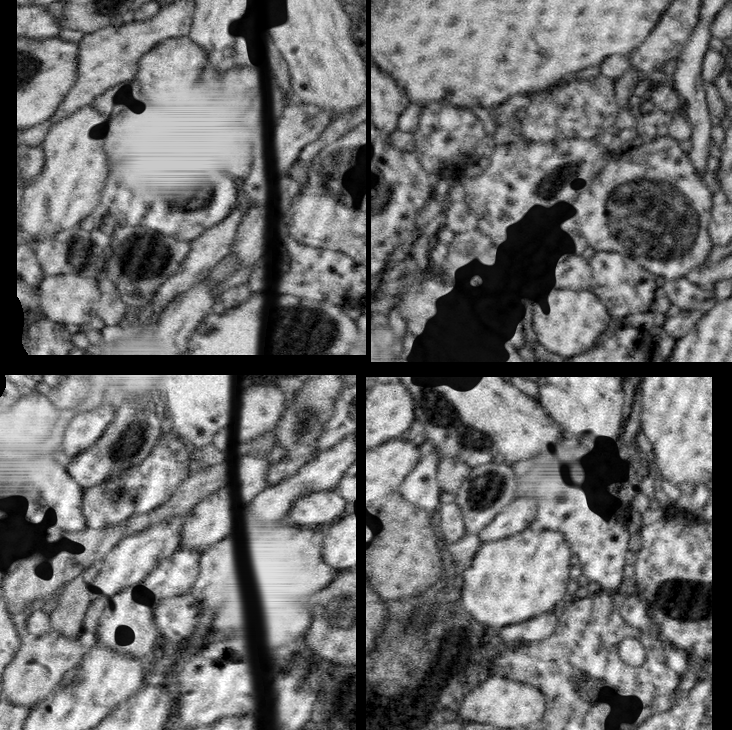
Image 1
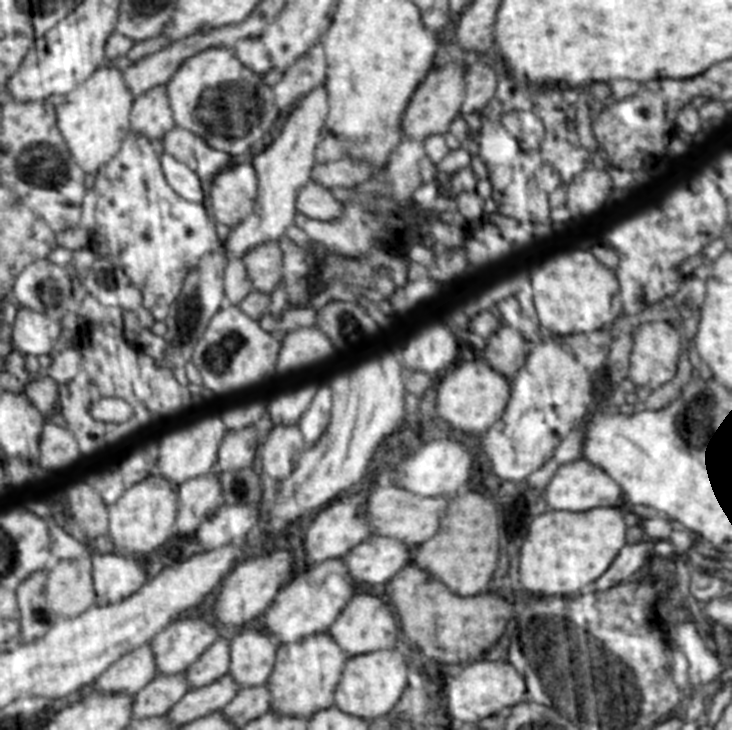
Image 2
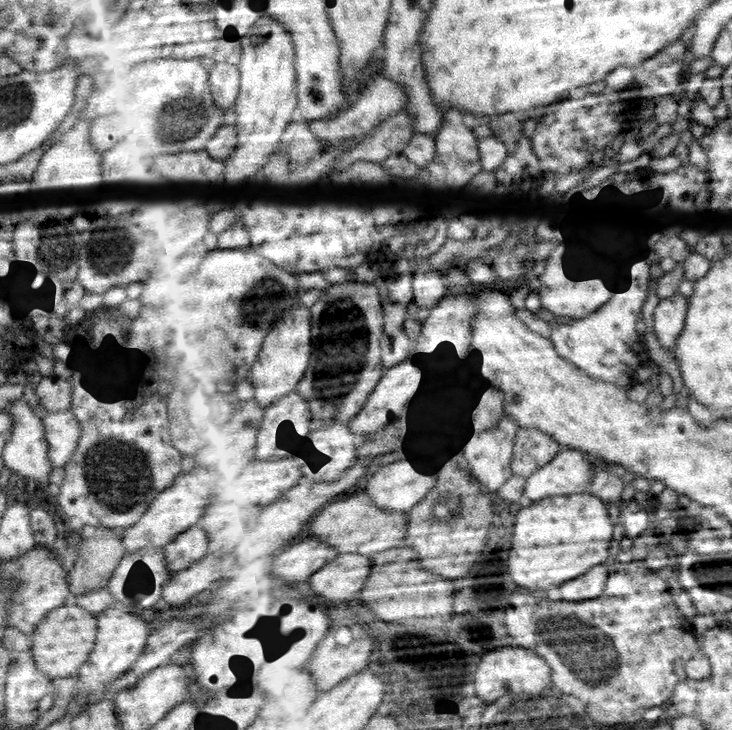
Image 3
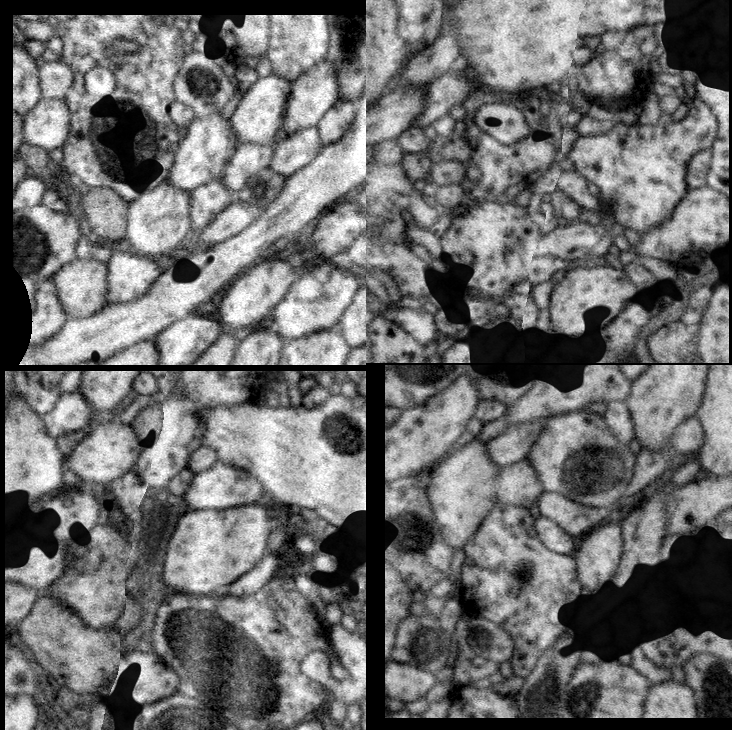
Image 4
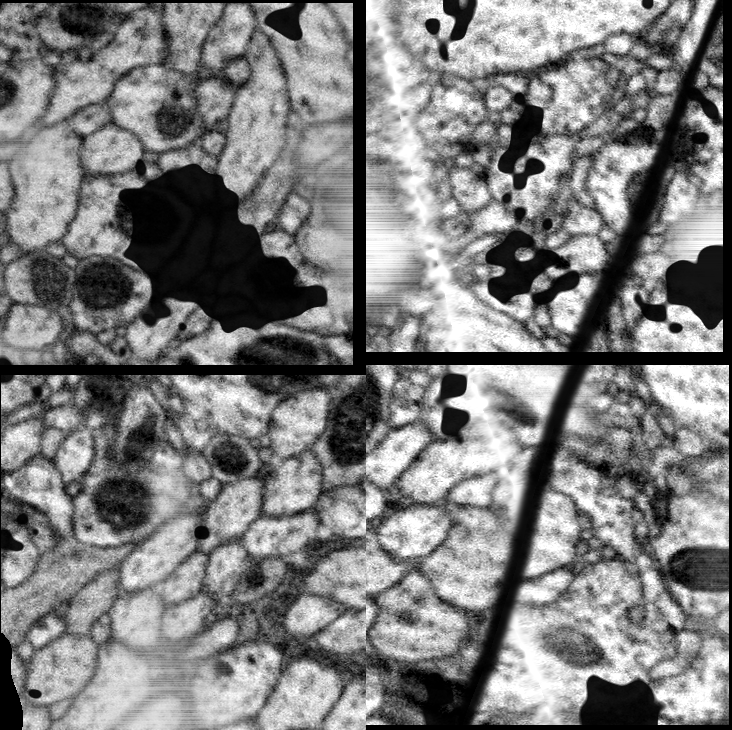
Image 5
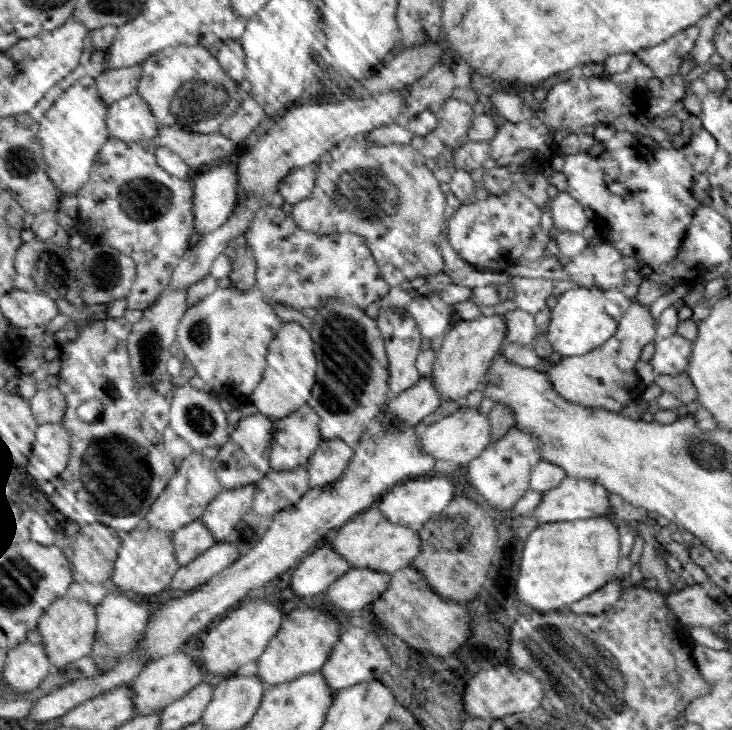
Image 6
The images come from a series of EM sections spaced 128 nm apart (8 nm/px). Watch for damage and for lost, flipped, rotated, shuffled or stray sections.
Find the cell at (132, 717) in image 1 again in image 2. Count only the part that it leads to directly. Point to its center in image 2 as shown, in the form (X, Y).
(177, 647)

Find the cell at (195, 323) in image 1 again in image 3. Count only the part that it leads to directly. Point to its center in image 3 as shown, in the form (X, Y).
(187, 228)

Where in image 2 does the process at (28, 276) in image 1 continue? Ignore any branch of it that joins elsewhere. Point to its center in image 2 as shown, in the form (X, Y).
(13, 234)

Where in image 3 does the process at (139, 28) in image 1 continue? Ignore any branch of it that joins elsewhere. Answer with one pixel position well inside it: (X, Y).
(159, 26)

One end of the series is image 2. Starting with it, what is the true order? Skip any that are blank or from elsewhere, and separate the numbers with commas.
2, 4, 6, 3, 5, 1

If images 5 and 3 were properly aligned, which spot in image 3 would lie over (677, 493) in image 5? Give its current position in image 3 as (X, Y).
(691, 492)

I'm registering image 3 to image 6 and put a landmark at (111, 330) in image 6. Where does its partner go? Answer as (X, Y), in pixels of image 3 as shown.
(114, 316)

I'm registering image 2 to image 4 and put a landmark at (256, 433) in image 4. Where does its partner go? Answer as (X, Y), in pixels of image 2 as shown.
(606, 433)

